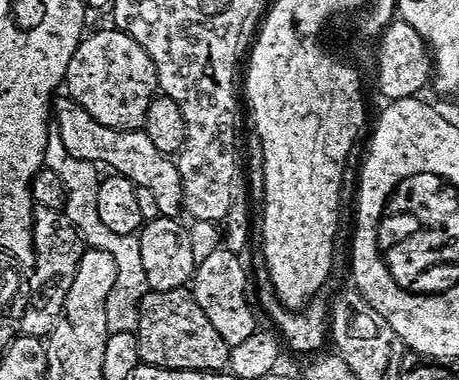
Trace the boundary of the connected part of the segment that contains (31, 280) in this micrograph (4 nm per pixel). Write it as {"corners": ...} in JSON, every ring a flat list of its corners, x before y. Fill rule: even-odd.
{"corners":[[36,206,32,212,32,247,34,260,26,282,28,307,20,318,18,330,20,334,29,334,31,338,44,340,62,316,66,292,70,292,70,283,74,280,74,272,78,272,80,257,86,246,75,224,68,219,67,213]]}

